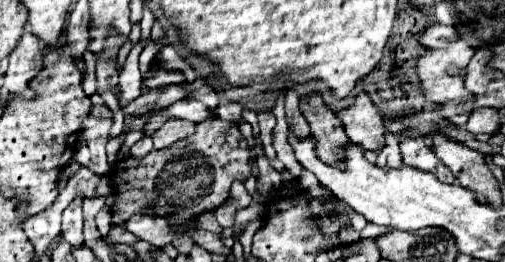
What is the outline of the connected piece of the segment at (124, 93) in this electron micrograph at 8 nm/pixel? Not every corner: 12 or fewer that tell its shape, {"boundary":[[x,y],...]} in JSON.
{"boundary":[[139,40],[119,72],[119,106],[141,94],[139,54],[149,40]]}

